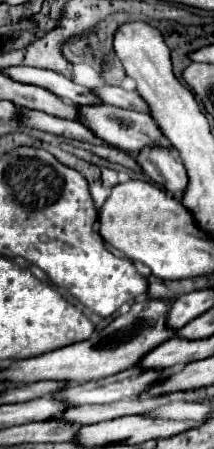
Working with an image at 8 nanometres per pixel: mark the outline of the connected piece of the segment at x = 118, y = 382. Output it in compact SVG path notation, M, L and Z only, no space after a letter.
M125 369L117 375L105 377L101 381L87 381L85 385L69 385L59 393L69 405L85 405L85 403L115 403L121 399L139 399L149 385L163 381L167 375L161 369L153 369L153 373L145 369Z

